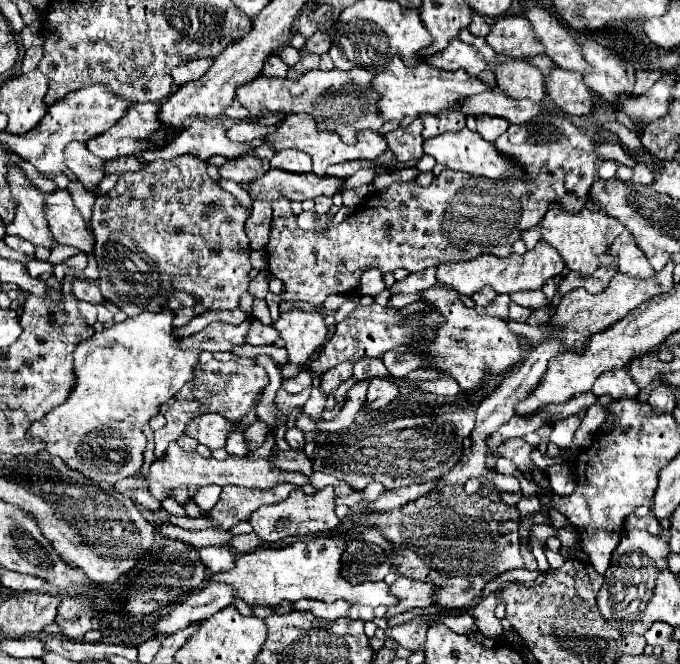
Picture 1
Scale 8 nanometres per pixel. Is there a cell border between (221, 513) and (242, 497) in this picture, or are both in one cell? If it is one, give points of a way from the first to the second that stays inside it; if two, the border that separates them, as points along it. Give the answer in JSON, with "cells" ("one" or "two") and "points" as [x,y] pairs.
{"cells":"one","points":[[230,505]]}

